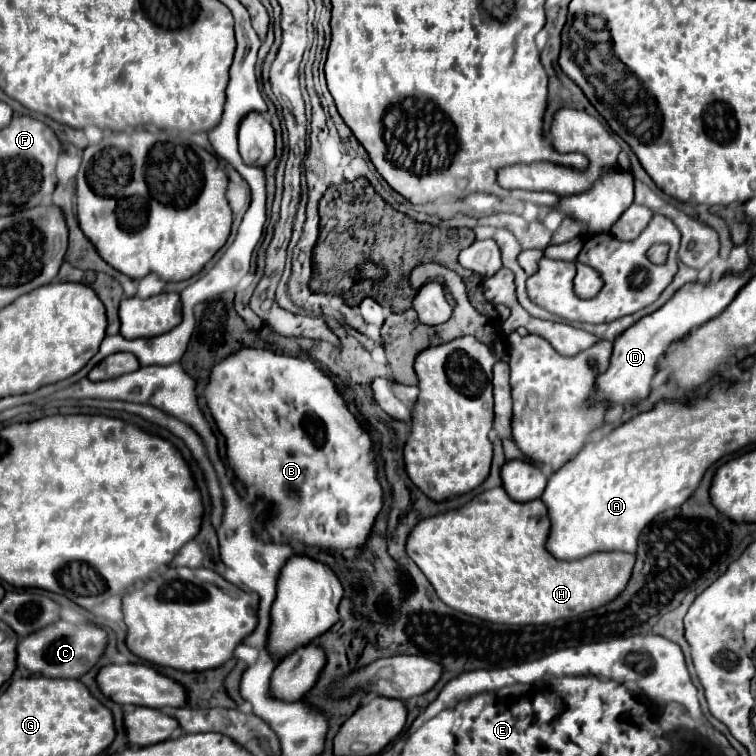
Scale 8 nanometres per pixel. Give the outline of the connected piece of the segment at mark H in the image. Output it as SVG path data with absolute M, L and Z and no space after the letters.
M500 486L476 494L466 506L418 522L406 540L406 554L424 572L444 604L458 612L498 624L548 624L560 618L578 616L610 602L620 590L624 590L632 574L634 554L602 552L590 554L582 560L556 560L544 548L548 530L550 520L542 500L514 502Z

